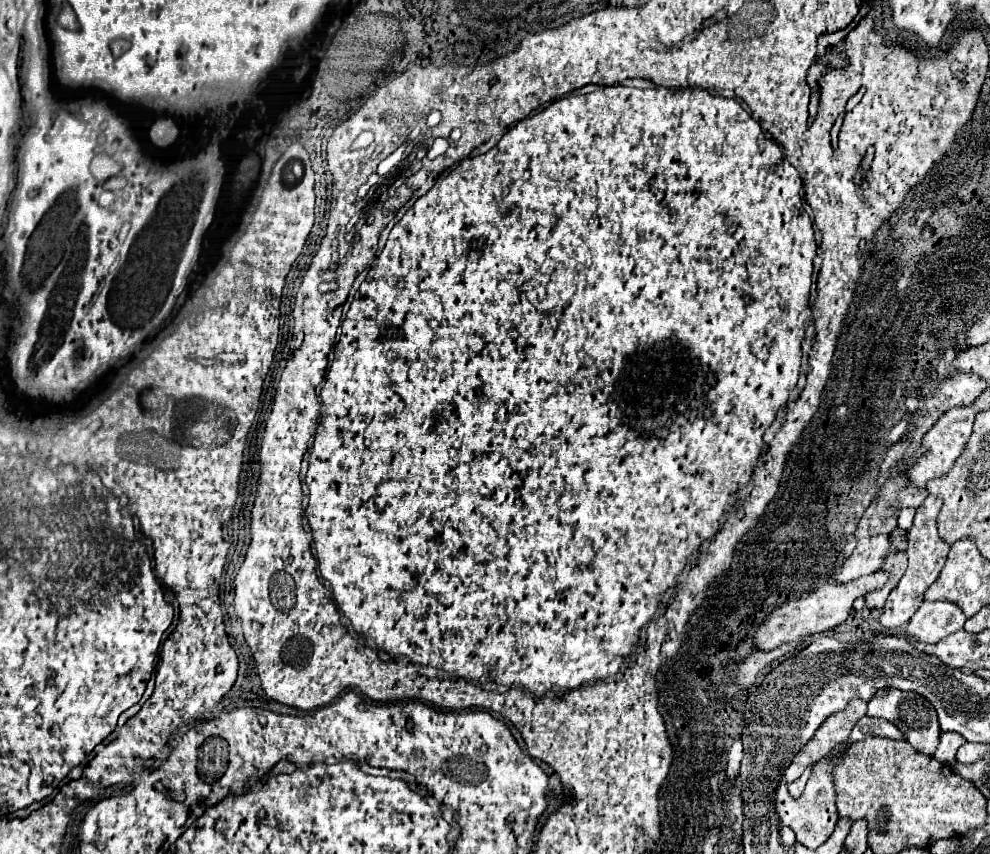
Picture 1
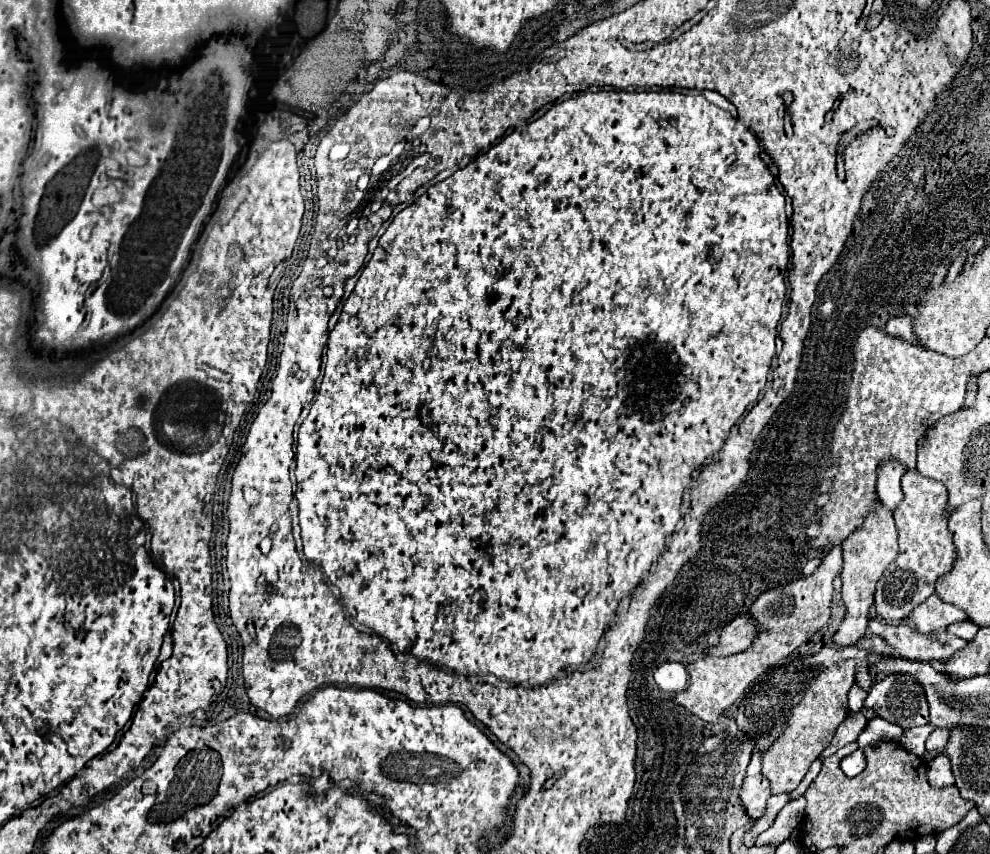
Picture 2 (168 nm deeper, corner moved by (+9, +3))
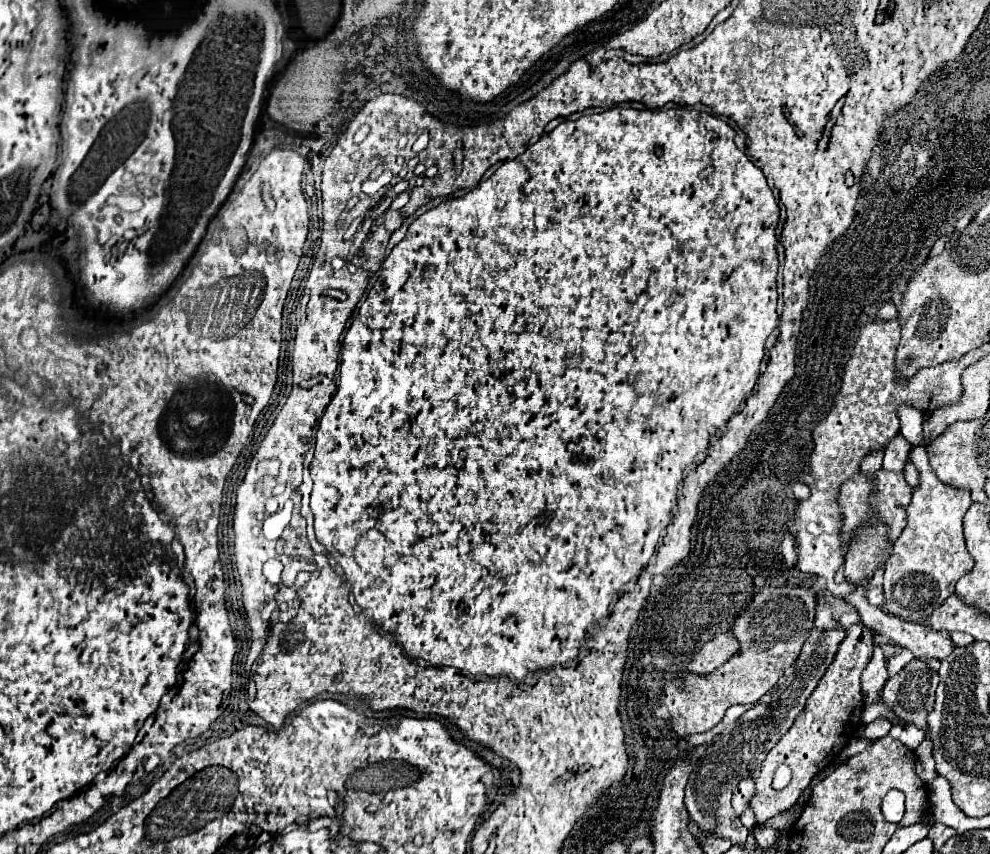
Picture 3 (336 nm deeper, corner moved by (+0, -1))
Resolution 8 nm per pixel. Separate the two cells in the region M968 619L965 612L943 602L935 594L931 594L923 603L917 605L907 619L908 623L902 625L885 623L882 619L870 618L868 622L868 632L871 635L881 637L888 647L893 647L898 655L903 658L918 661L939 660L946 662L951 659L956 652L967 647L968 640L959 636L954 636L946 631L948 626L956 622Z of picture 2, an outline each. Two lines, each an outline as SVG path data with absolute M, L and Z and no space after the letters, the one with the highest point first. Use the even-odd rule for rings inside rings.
M931 594L923 603L914 608L907 622L917 632L929 634L938 630L946 630L951 624L966 619L968 617L963 610Z
M873 617L868 622L868 632L881 637L888 647L893 647L903 658L918 661L939 660L944 663L967 647L968 643L968 640L946 630L922 634L909 623L885 623L882 619Z

